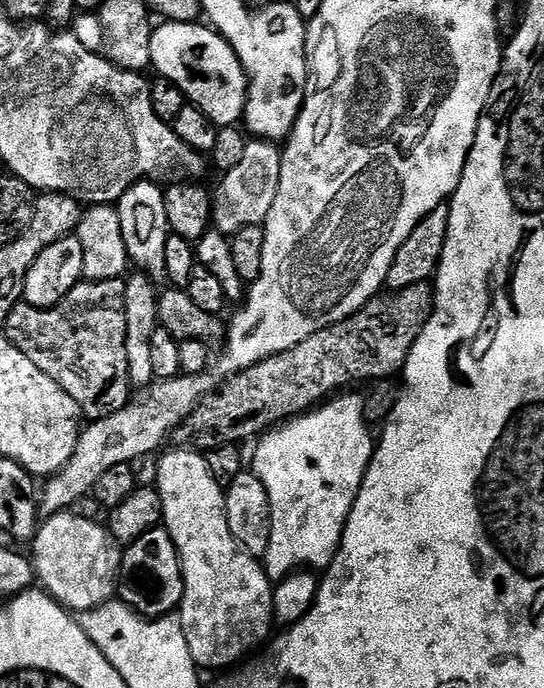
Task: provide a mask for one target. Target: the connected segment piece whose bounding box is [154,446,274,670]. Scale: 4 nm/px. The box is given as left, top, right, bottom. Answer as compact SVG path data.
M183 447L165 451L159 457L154 481L162 498L162 524L168 529L182 566L184 593L178 609L180 625L197 669L228 670L239 665L251 648L259 649L273 635L274 584L264 572L263 563L230 534L225 489L212 477L205 457L191 447Z

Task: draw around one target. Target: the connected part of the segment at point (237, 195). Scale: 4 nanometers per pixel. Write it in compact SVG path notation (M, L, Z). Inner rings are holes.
M256 138L248 142L242 161L221 177L222 182L214 190L212 221L215 231L233 236L246 226L264 222L277 197L282 156L279 145L273 141Z

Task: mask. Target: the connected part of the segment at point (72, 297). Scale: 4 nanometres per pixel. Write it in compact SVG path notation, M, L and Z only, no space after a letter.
M123 279L76 284L74 290L52 308L18 303L10 310L6 335L42 374L50 374L50 378L74 398L89 421L106 418L130 403Z

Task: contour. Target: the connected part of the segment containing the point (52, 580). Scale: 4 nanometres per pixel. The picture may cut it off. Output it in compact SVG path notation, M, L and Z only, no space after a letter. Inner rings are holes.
M70 511L60 512L47 517L34 535L30 551L34 576L57 604L79 614L107 604L117 595L118 556L112 553L114 541L103 523L76 518Z

